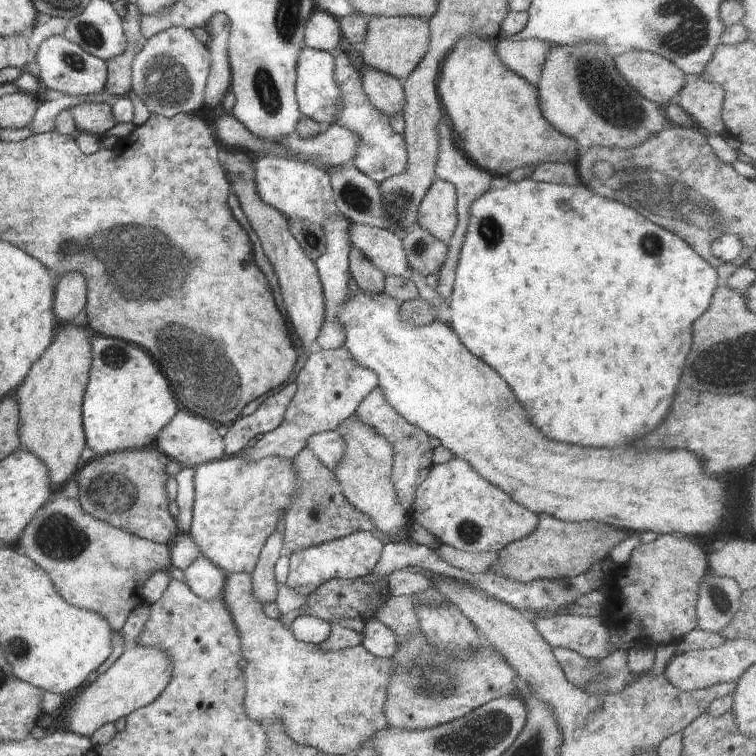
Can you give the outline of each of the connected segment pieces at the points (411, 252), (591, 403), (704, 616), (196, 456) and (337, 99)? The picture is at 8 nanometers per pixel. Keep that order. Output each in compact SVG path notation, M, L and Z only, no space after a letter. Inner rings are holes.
M416 225L400 236L410 268L422 276L439 274L447 257L448 243Z
M532 177L513 181L508 178L493 183L470 205L466 232L460 247L455 281L450 301L450 328L463 345L491 366L514 388L516 398L524 406L530 422L548 438L568 444L627 447L634 436L644 436L667 415L676 394L676 384L691 349L694 321L706 312L712 295L719 286L717 269L704 260L685 240L667 228L653 223L635 208L616 199L600 196L584 184L569 185L536 182Z
M707 570L699 582L695 613L698 628L719 633L738 612L740 585L727 576L719 577Z
M182 408L159 432L156 443L158 443L158 450L162 454L178 462L182 467L197 467L224 458L225 444L223 438L218 434L217 425L204 417L186 414Z
M308 45L298 51L295 62L294 92L302 115L326 127L335 122L341 107L341 96L333 77L334 55L331 52L313 49Z

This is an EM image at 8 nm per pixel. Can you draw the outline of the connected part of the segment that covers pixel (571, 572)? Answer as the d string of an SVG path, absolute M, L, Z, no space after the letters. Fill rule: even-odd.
M537 513L537 515L539 521L534 532L525 539L507 544L497 553L497 559L490 569L508 579L526 584L537 583L538 580L575 577L590 570L589 567L594 565L596 558L606 558L614 546L628 537L628 532L610 525L602 526L600 523L598 528L596 521L577 523L561 521L546 513ZM598 534L600 538L596 538Z

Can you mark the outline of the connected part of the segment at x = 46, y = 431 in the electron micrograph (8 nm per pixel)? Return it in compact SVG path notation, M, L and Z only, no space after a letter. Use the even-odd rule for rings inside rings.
M59 323L50 346L34 362L22 386L16 390L21 448L33 452L46 464L55 490L78 470L80 455L86 447L81 406L93 361L91 339L85 327Z

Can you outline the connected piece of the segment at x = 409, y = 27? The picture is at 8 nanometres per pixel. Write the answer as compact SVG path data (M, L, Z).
M412 15L369 17L367 31L360 47L363 61L368 67L391 74L401 81L405 80L428 52L429 32L429 23L422 17Z

